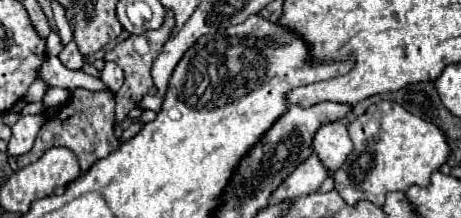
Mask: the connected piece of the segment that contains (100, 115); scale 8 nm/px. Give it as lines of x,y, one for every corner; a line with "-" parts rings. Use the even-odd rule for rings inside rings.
74,89
74,93
68,99
70,103
62,107
62,111
46,121
36,137
36,143
30,153
18,157
18,167
26,167
42,157
42,153
50,147
68,147
76,153
82,171
86,173
96,161
104,159
112,151
120,147
120,141
114,135
114,97
110,93
92,93
88,89

